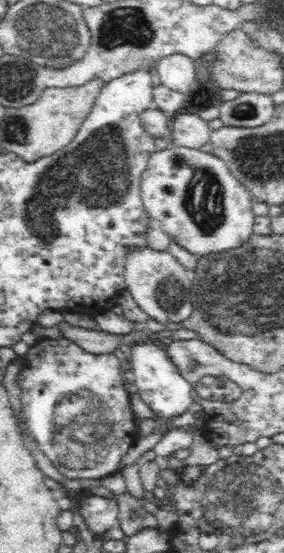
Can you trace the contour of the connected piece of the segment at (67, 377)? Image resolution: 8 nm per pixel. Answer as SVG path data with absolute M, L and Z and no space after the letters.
M69 338L59 339L39 339L33 346L29 347L28 352L22 357L23 373L21 383L21 407L23 419L25 419L26 430L33 435L44 454L51 460L55 469L59 471L65 481L84 482L85 479L97 480L101 477L113 477L113 473L121 473L121 461L127 455L127 451L133 447L138 441L137 421L135 421L135 413L131 408L131 399L129 398L129 390L125 386L123 379L123 361L113 355L113 352L106 354L94 354L85 351L80 345L77 345Z

